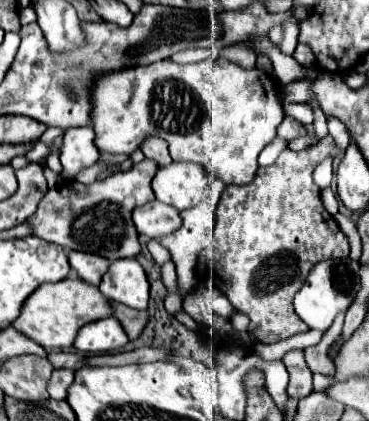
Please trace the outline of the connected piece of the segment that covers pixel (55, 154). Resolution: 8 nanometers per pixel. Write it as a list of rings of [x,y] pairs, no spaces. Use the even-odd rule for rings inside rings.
[[[55,138],[55,150],[47,156],[47,166],[53,170],[53,172],[61,172],[61,162],[59,162],[59,154],[61,154],[61,138]]]

